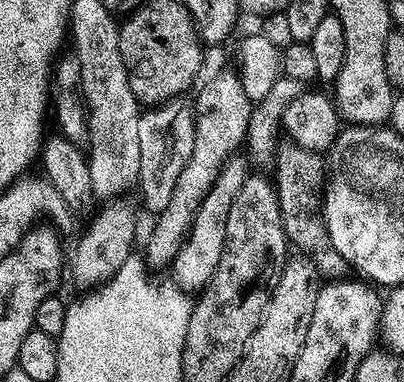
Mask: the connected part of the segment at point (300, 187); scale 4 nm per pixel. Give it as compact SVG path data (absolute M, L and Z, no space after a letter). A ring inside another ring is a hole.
M288 137L276 144L273 152L275 175L273 182L279 199L280 218L283 219L285 238L292 248L297 248L313 259L314 269L326 280L340 280L349 271L346 261L333 249L325 233L324 218L320 216L319 161L320 156L306 148L299 147Z

